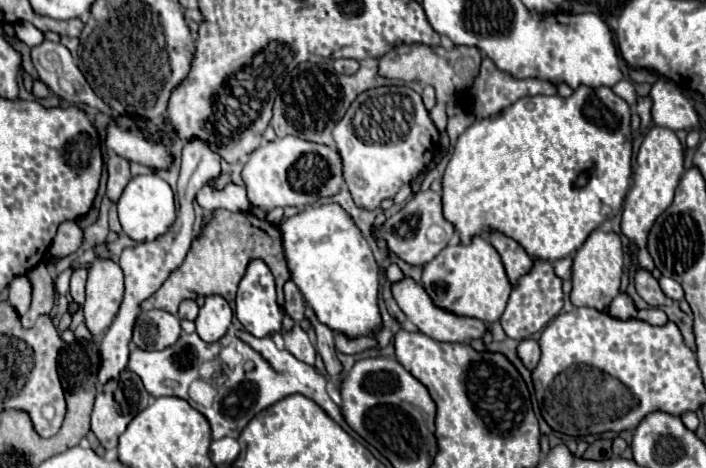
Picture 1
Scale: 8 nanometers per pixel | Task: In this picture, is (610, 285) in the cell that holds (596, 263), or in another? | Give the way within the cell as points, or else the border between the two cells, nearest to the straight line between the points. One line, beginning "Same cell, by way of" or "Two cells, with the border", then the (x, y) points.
Same cell, by way of (602, 274)

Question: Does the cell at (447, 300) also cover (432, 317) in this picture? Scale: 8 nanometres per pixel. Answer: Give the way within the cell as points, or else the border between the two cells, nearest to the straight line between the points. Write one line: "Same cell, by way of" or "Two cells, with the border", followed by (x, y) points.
Two cells, with the border (420, 283), (426, 289), (434, 306), (456, 316), (483, 320), (490, 325)

